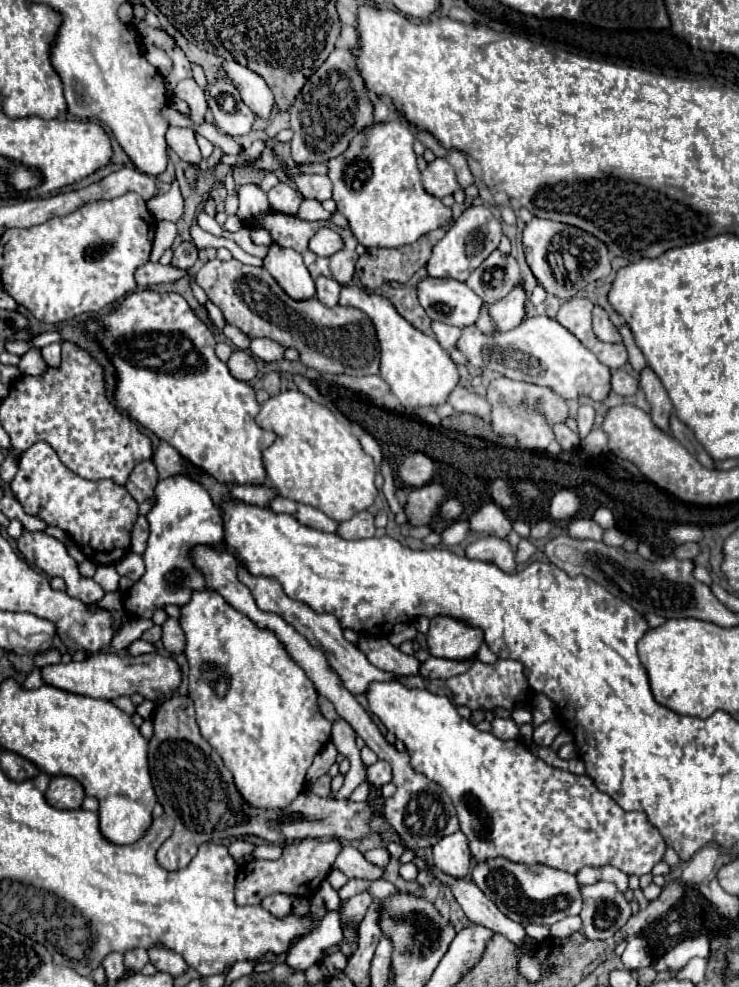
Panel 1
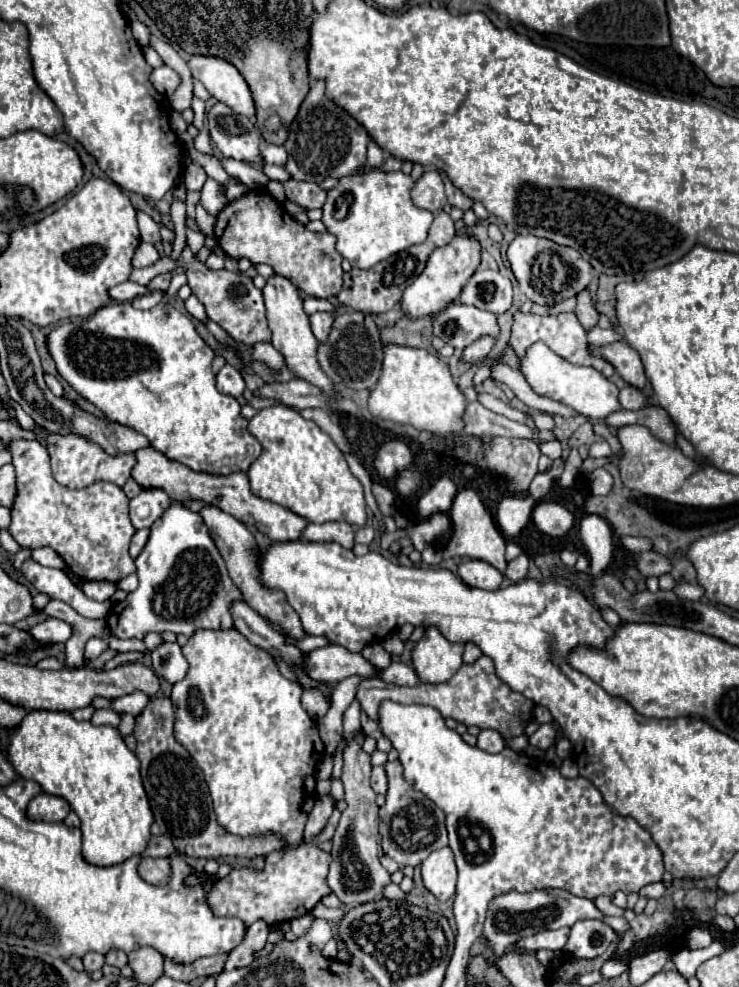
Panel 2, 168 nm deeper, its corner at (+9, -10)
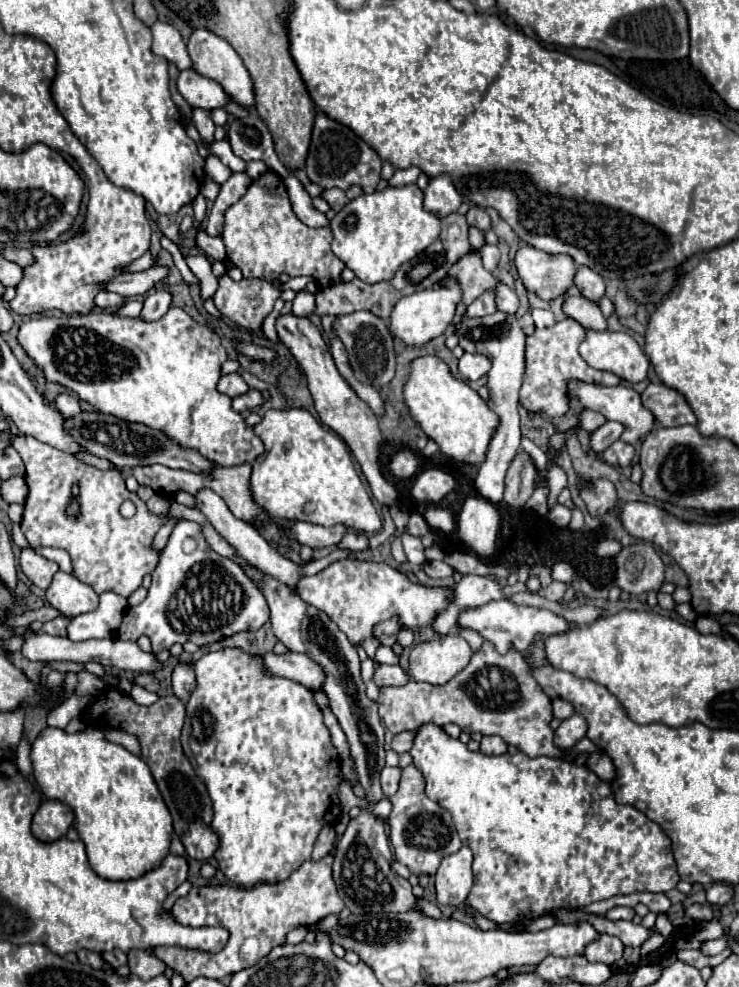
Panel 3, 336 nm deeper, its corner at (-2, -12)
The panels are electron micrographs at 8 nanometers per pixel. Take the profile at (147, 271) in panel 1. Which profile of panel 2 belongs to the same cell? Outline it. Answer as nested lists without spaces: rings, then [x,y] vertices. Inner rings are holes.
[[[124,281],[110,289],[110,297],[116,301],[134,301],[138,295],[146,295],[146,293],[150,293],[150,289],[134,281]]]

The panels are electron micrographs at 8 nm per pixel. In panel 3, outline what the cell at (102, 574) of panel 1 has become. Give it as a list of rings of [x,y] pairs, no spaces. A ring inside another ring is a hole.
[[[105,591],[99,595],[99,607],[85,617],[77,617],[69,621],[67,633],[73,641],[87,641],[87,639],[105,639],[113,637],[121,625],[123,613],[127,611],[127,599]]]

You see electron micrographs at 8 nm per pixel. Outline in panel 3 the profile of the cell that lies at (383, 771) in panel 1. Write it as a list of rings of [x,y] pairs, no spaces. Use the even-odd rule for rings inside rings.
[[[383,767],[383,771],[381,771],[381,787],[383,787],[385,797],[391,797],[393,793],[397,793],[399,777],[401,777],[399,767]]]

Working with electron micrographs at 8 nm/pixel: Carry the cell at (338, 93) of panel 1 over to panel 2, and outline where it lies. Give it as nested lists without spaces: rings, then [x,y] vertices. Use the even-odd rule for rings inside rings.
[[[312,81],[306,99],[302,101],[296,119],[288,127],[288,139],[284,147],[288,161],[284,169],[298,181],[318,183],[324,177],[344,177],[366,167],[368,131],[342,107],[326,97],[326,81]]]

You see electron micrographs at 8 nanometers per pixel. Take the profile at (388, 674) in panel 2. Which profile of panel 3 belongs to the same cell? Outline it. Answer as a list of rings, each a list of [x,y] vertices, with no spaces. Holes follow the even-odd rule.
[[[375,665],[373,681],[377,683],[377,687],[401,685],[401,683],[407,683],[409,679],[411,679],[411,677],[409,677],[399,665]]]

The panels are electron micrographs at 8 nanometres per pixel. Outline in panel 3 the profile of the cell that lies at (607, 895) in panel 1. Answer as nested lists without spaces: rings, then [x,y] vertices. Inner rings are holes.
[[[601,935],[601,939],[593,941],[585,949],[585,957],[589,961],[597,961],[605,965],[613,965],[617,959],[621,959],[621,955],[623,955],[623,943],[611,935]]]

